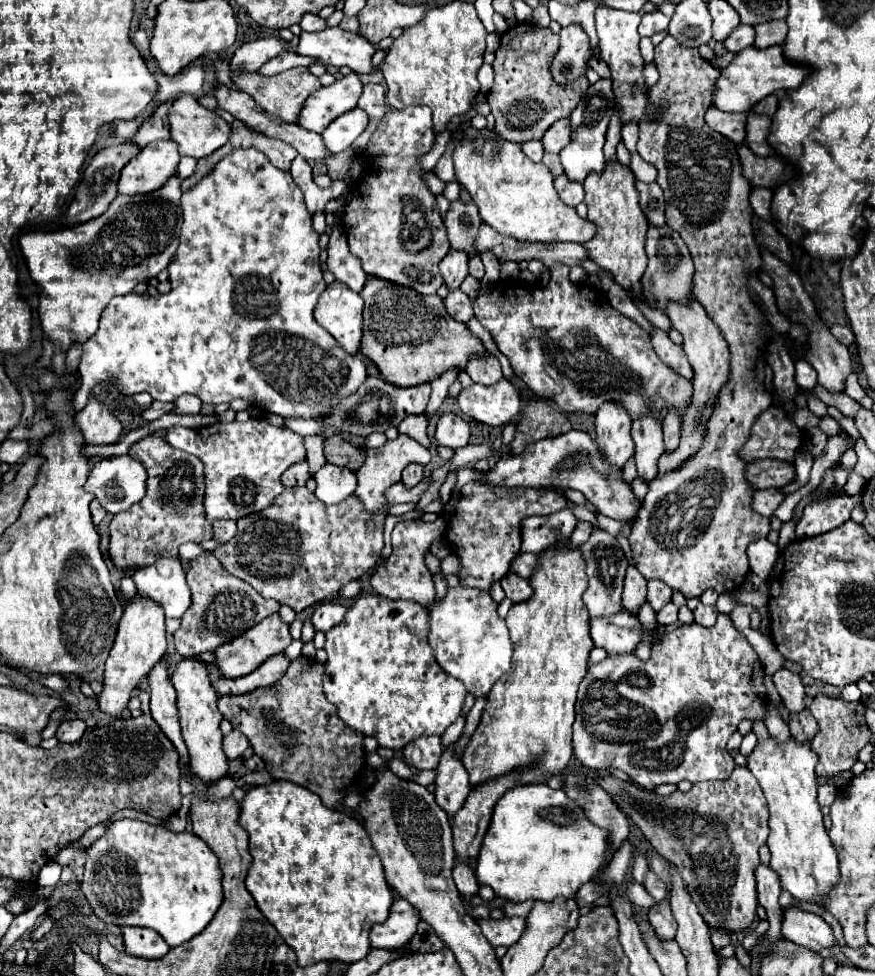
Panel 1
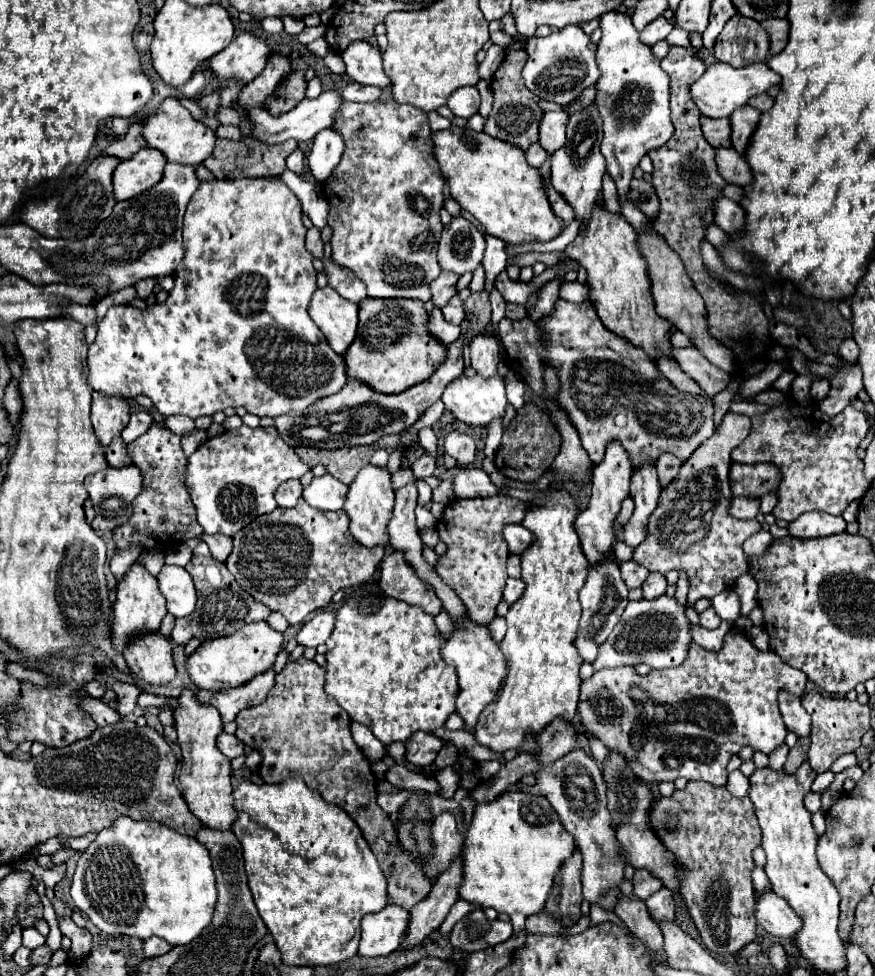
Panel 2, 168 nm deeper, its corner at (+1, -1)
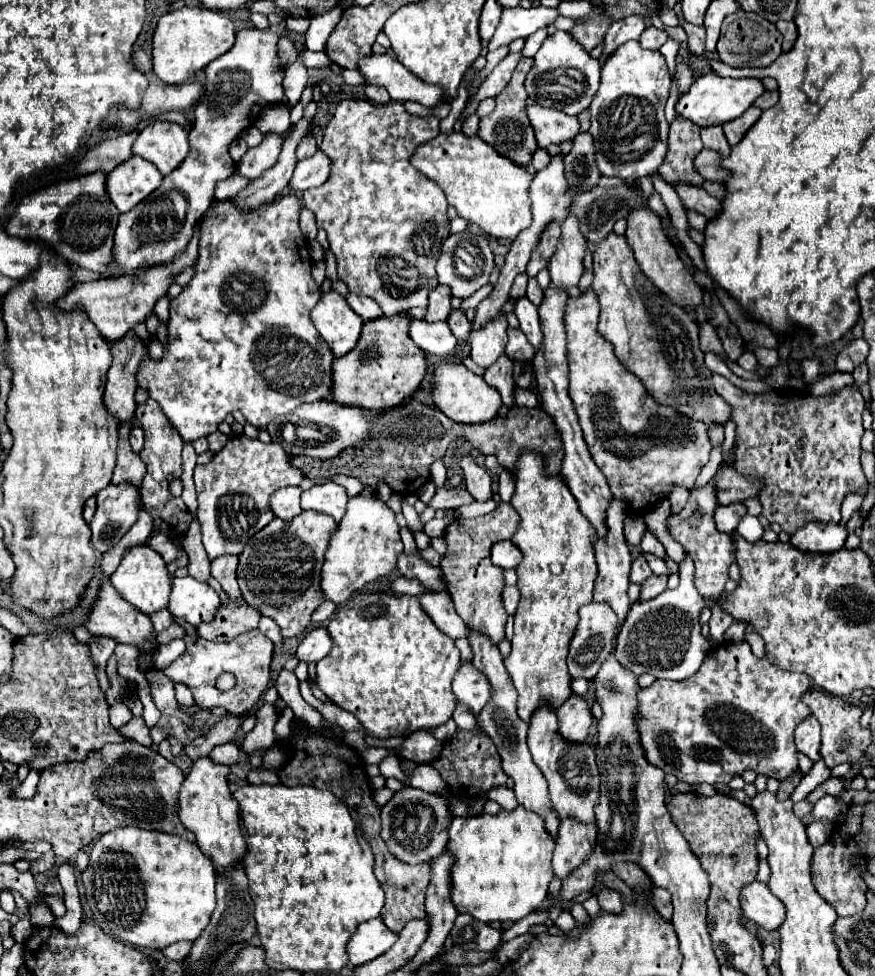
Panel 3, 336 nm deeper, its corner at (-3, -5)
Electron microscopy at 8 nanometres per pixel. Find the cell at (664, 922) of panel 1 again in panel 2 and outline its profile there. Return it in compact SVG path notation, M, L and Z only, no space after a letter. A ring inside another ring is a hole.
M668 888L658 890L646 900L646 908L656 922L668 922L674 920L674 898Z

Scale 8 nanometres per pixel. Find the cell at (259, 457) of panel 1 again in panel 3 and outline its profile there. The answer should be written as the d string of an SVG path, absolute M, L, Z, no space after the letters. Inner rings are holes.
M242 434L228 440L228 444L214 454L212 462L196 466L194 480L198 492L198 518L208 560L216 560L226 554L240 556L248 540L274 518L268 504L270 494L284 486L300 486L304 476L300 470L292 468L288 460L290 456L280 444L264 444Z

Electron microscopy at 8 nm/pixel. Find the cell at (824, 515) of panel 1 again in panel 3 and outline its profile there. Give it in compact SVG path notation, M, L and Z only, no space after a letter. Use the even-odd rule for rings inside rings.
M812 522L792 534L790 544L808 554L832 554L846 542L846 526Z

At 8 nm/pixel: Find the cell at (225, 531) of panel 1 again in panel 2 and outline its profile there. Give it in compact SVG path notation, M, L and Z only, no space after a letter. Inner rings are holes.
M202 536L202 540L208 544L212 556L220 562L224 562L228 558L228 554L232 552L232 538L230 536Z

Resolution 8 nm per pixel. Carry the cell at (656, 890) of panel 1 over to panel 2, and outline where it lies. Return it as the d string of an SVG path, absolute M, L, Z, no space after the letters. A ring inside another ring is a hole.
M638 868L634 878L634 894L640 898L640 900L648 900L648 896L652 896L654 892L658 892L664 884L660 884L660 880L656 880L656 876L652 876L648 870L642 870Z

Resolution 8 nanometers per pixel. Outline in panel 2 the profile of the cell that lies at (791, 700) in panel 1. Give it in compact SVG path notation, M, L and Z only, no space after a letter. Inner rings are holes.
M782 692L778 696L780 712L786 722L786 728L792 730L796 736L808 736L810 734L810 716L802 708L802 698L792 696L790 692Z

